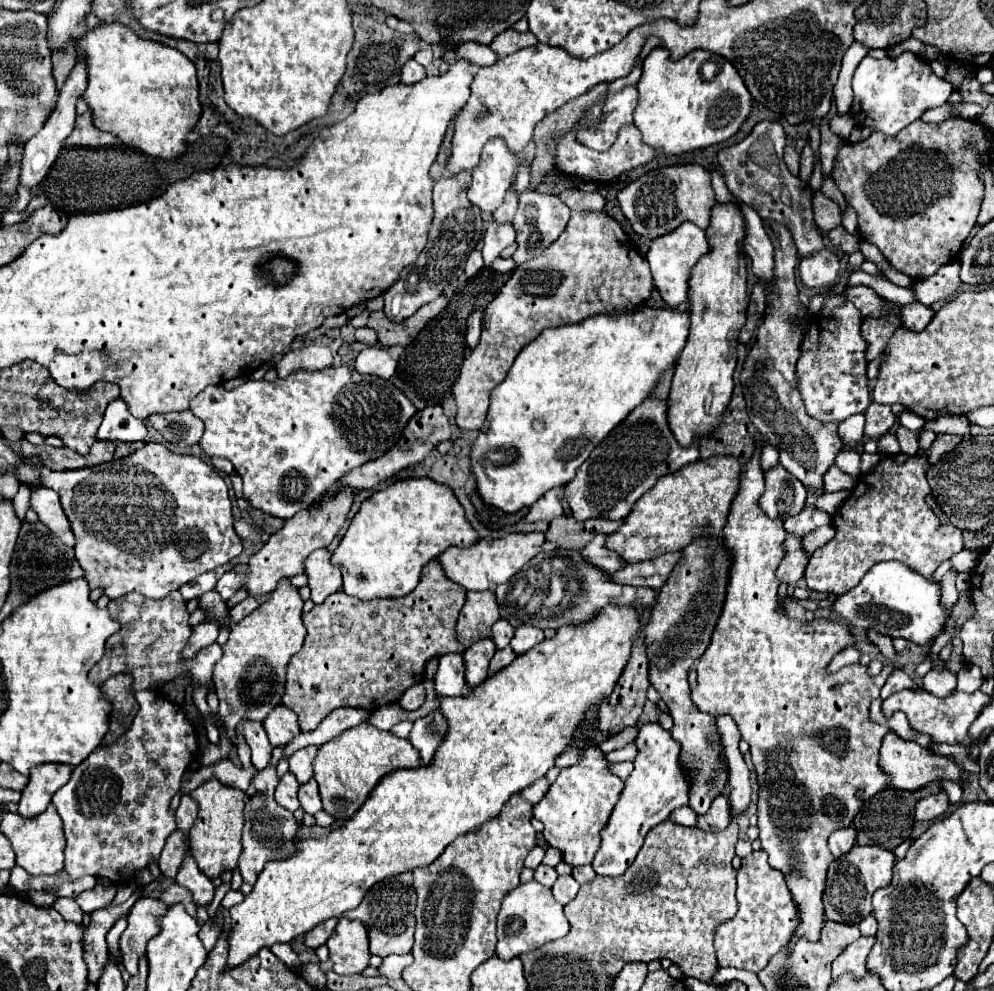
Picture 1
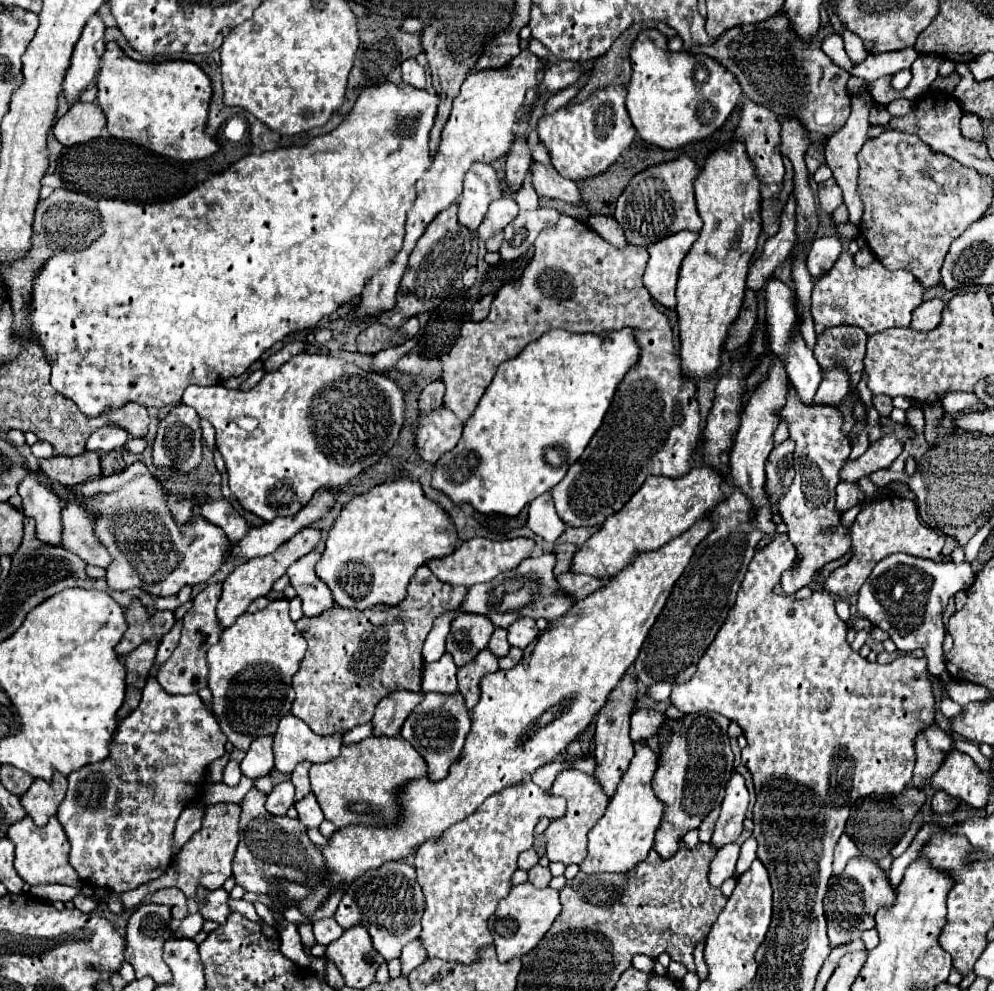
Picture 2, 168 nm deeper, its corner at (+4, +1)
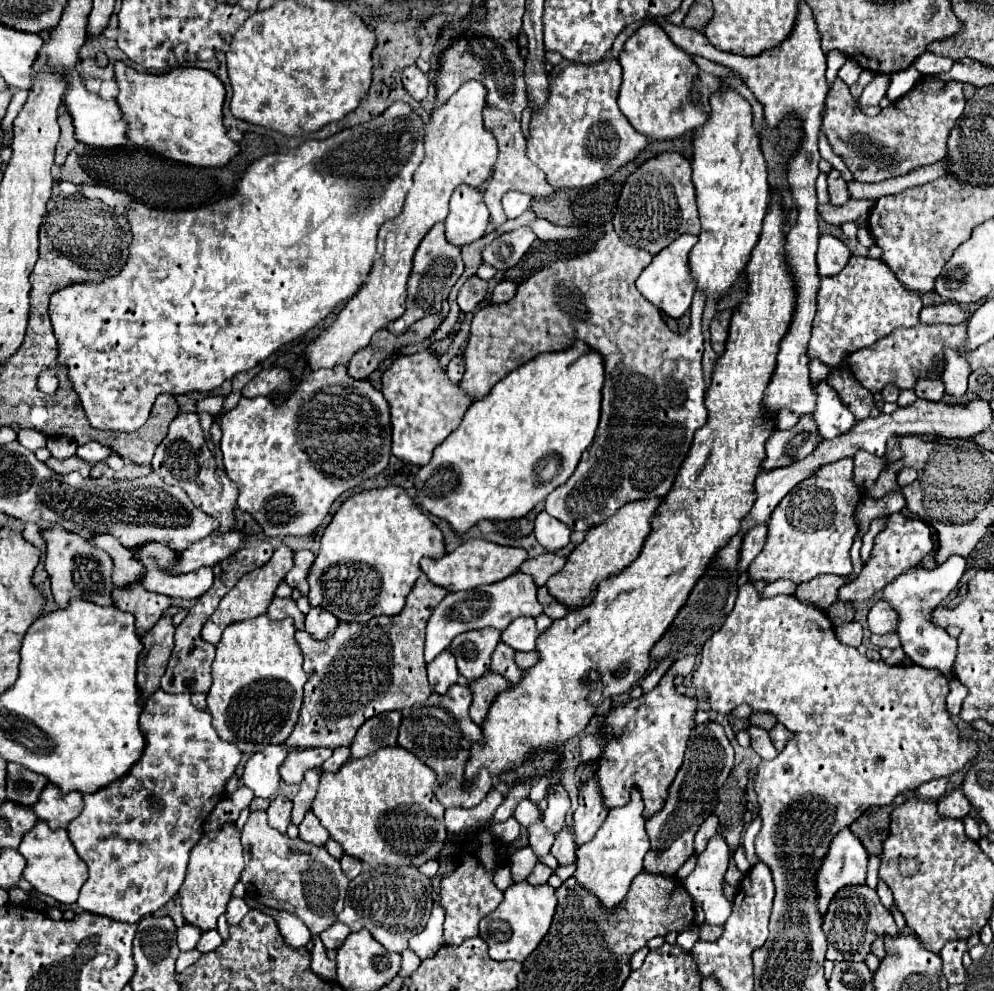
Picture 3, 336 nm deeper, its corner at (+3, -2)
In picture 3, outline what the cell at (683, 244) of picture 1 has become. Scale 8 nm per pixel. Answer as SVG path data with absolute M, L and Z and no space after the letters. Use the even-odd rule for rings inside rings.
M682 234L680 238L676 238L668 248L664 248L662 252L658 252L652 260L652 264L648 268L642 270L640 278L636 280L636 288L638 292L650 300L660 312L664 312L666 316L670 318L680 318L688 308L690 308L690 302L692 302L692 294L696 290L696 284L694 284L694 276L690 272L690 266L688 266L688 254L692 250L692 246L696 244L696 236L690 236L690 234Z

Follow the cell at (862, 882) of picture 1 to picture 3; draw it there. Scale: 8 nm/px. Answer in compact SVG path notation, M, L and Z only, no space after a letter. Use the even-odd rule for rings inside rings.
M846 886L838 892L838 896L830 902L830 908L824 918L824 934L828 940L826 958L832 962L864 962L870 954L870 944L878 936L896 936L898 928L894 924L892 914L882 906L876 890L868 886Z

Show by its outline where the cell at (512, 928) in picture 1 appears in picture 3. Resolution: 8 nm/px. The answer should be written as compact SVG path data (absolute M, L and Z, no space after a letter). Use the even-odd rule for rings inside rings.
M528 882L512 884L504 890L504 900L498 904L494 912L484 916L480 920L480 938L486 940L488 952L492 960L504 962L504 960L516 960L524 962L534 948L542 942L542 938L548 934L552 916L556 912L556 890L550 884L544 886L532 886Z

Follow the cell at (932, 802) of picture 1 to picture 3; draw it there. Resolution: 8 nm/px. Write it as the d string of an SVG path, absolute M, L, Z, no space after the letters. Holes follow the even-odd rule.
M954 790L952 794L942 796L942 800L938 800L938 812L948 818L964 818L970 810L972 810L972 804L962 794L962 790Z

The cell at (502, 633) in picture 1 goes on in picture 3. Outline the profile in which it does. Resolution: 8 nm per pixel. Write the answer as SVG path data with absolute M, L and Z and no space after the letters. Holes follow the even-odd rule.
M500 642L498 648L494 650L490 670L492 672L498 672L500 676L504 676L512 686L514 684L520 684L522 674L524 674L524 670L518 668L516 662L514 662L514 650L510 646L506 646L504 642Z

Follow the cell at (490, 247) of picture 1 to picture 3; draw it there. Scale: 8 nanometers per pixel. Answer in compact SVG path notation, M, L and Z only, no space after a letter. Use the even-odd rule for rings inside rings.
M510 190L502 196L502 206L504 206L504 212L508 218L518 218L522 212L526 212L530 208L530 196L522 194L522 192L516 192L516 190Z

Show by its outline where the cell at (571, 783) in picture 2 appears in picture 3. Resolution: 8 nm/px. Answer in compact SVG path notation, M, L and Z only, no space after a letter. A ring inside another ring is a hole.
M564 828L556 834L556 842L552 846L552 856L560 862L560 864L574 864L574 850L576 850L576 844L574 844L574 838L572 838L572 832L570 828Z

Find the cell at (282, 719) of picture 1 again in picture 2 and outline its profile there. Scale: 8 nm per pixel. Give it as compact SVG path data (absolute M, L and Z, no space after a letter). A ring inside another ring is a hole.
M285 715L279 721L277 733L273 735L273 755L275 755L275 769L283 771L283 773L291 773L295 769L297 763L301 761L311 761L311 763L323 763L329 761L333 757L337 757L341 743L343 743L343 735L341 737L317 737L315 733L309 731L309 727L305 725L305 721L293 717L293 715Z

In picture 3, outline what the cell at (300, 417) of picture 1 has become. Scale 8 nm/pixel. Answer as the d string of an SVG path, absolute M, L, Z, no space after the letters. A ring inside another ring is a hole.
M346 366L302 374L296 390L282 402L266 396L240 398L238 406L222 416L220 424L224 470L240 490L238 508L252 514L268 538L312 534L338 496L388 466L392 446L388 402L368 380L350 378Z

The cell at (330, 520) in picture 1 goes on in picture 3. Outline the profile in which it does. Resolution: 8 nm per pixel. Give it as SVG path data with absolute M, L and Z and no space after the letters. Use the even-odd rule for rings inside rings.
M280 544L278 550L274 552L274 556L270 558L270 562L258 570L252 570L248 574L244 574L238 584L220 600L216 612L210 616L210 620L202 626L202 640L206 640L208 644L218 644L220 636L224 632L224 628L228 624L234 622L244 622L250 618L256 618L260 614L266 614L266 608L270 606L272 598L274 598L274 590L276 586L284 580L286 572L292 568L292 550L286 544Z

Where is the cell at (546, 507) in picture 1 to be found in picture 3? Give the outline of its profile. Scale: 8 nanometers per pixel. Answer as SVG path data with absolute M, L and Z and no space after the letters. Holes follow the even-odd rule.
M540 512L534 522L534 534L546 550L556 552L570 542L572 530L566 528L566 524L562 524L560 520L554 520L548 512Z

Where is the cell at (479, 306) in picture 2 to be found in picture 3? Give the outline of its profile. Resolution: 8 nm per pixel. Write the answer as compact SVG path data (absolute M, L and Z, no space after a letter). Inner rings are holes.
M504 280L504 282L500 282L500 284L494 288L492 302L494 302L494 304L500 304L500 302L506 302L506 300L512 300L512 298L514 298L514 292L516 292L516 284L510 282L510 280Z

